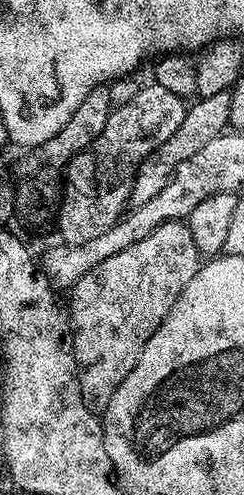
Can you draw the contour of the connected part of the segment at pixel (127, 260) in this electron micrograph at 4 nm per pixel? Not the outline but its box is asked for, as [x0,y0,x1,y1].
[72,221,201,414]

